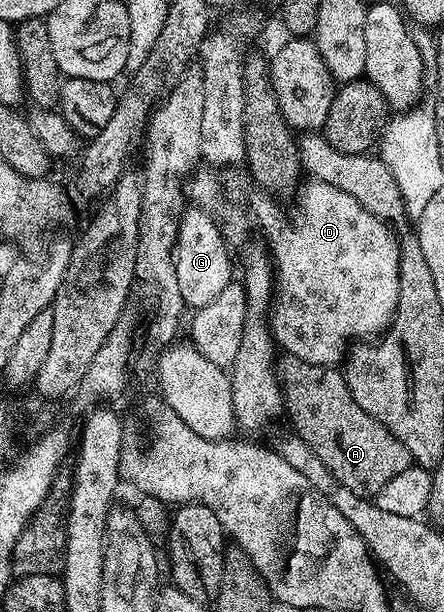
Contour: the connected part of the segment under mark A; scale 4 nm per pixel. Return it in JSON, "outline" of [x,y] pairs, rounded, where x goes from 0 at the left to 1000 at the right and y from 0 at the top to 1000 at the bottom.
{"outline":[[[635,578],[622,588],[619,605],[633,626],[637,672],[646,685],[651,678],[653,688],[660,690],[658,703],[705,735],[709,747],[718,747],[718,753],[736,760],[743,773],[766,789],[782,792],[782,799],[791,799],[809,812],[847,810],[858,797],[872,792],[876,783],[926,761],[921,742],[905,724],[863,693],[845,688],[845,681],[836,681],[824,672],[809,668],[809,662],[800,662],[782,636],[777,614],[757,598],[700,596],[662,580]]]}

